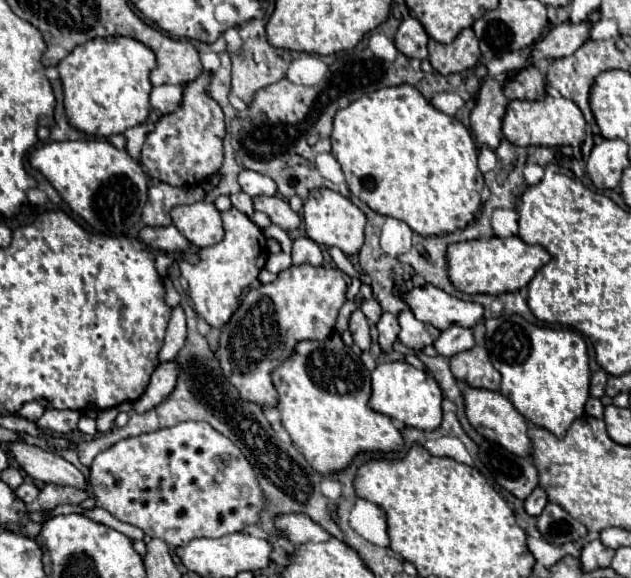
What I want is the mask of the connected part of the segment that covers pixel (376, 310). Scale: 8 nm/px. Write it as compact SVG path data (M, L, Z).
M369 299L369 301L361 301L359 309L365 313L365 317L367 317L371 323L377 323L377 321L381 319L381 313L383 313L381 305L379 305L375 299Z

